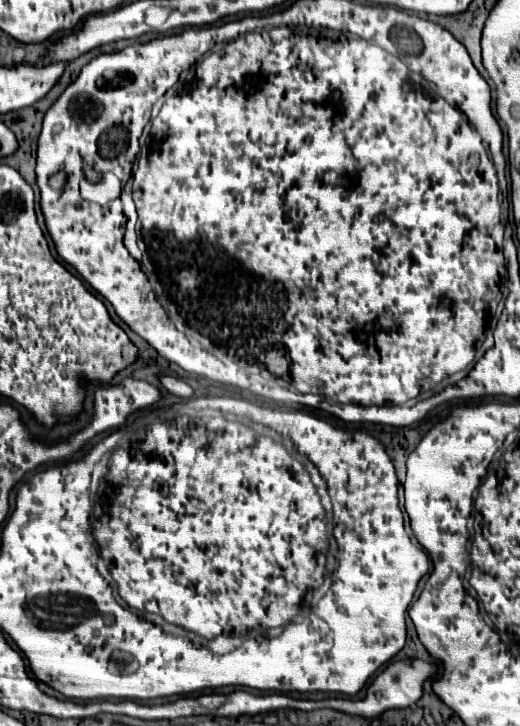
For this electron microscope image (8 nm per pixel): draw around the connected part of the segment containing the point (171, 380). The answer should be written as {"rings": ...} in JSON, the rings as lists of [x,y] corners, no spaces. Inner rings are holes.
{"rings":[[[159,374],[159,382],[161,382],[161,386],[163,386],[167,392],[171,392],[171,394],[175,394],[175,396],[179,396],[179,398],[191,398],[191,396],[193,396],[193,388],[191,388],[189,384],[185,384],[183,380],[175,378],[175,376]]]}

